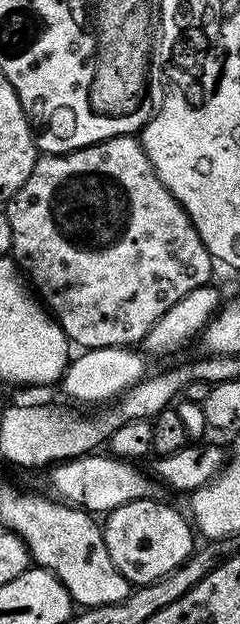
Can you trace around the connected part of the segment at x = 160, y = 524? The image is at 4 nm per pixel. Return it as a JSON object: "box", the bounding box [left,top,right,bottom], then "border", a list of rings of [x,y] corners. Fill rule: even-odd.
{"box":[102,499,196,586],"border":[[[162,499],[133,501],[105,514],[102,534],[108,555],[112,555],[112,563],[116,563],[118,570],[135,586],[147,585],[168,575],[183,565],[196,548],[196,533],[191,522],[187,518],[186,522],[164,502]]]}

